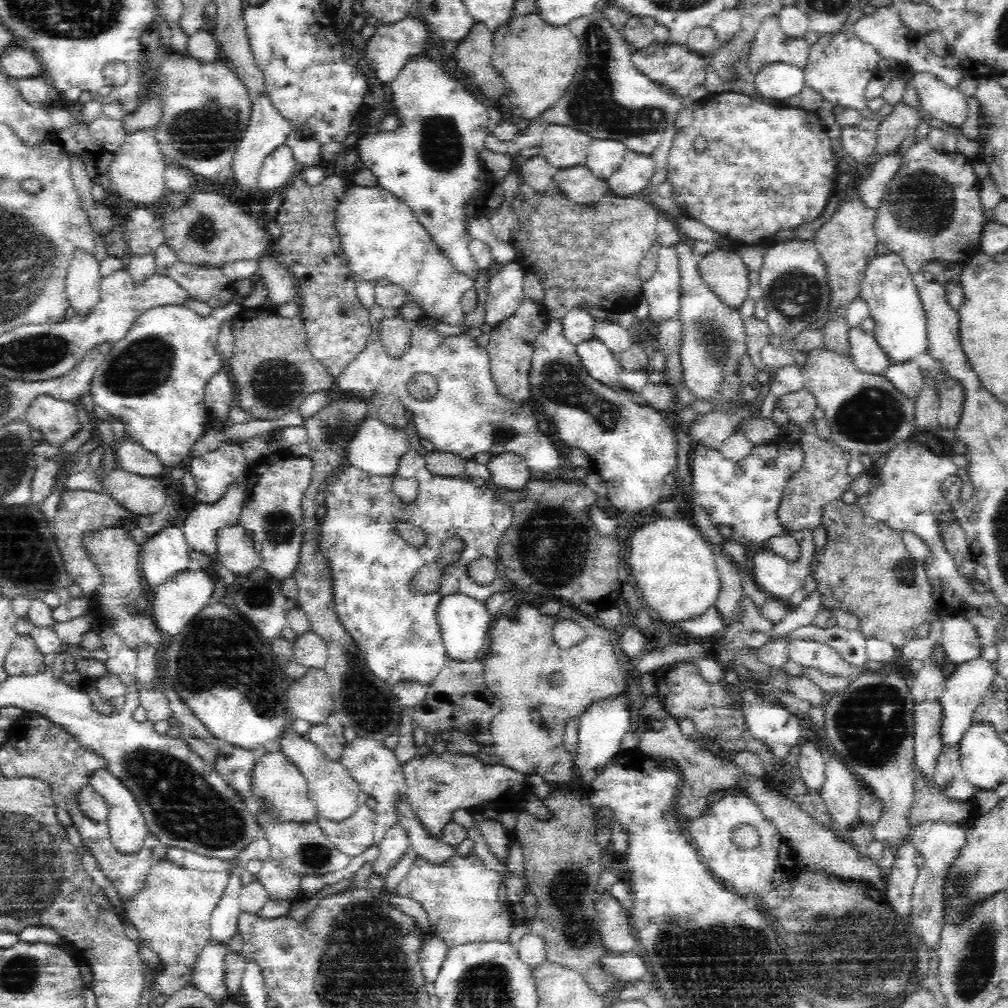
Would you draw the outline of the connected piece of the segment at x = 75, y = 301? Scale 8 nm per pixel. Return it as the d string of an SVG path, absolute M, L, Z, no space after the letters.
M80 246L72 250L72 264L68 272L68 300L76 314L88 312L100 298L100 260Z

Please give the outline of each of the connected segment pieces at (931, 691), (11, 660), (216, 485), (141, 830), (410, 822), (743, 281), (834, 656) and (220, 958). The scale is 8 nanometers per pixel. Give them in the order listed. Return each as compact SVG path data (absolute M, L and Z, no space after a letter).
M928 658L922 668L914 674L914 682L910 684L910 694L916 702L940 702L944 686L946 686L946 674L942 672L940 664L934 658Z
M20 632L6 658L8 676L34 676L44 668L46 654L28 632Z
M224 444L202 458L190 460L186 468L196 478L196 500L216 506L232 484L250 470L248 466L248 458L238 444Z
M110 770L98 772L90 780L90 784L108 802L110 816L106 822L110 826L112 844L120 852L138 852L140 846L146 844L150 830L134 792L126 786L124 780L114 776Z
M404 794L396 796L394 812L396 812L398 824L408 834L408 842L414 848L414 852L418 854L418 858L424 858L436 866L444 866L444 864L450 864L452 858L458 856L454 846L444 844L442 840L438 840L438 836L428 826L424 826L424 822L412 810L412 806Z
M714 250L700 258L700 274L710 290L728 308L740 310L750 292L750 270L738 256L738 252Z
M796 640L796 642L788 644L788 658L792 658L800 666L818 668L830 676L844 674L848 670L854 672L854 678L860 676L860 670L844 664L844 660L840 658L836 648L826 646L820 640Z
M210 936L204 944L196 964L192 966L192 986L200 988L204 994L222 1000L228 996L226 988L226 954L228 946L218 938Z

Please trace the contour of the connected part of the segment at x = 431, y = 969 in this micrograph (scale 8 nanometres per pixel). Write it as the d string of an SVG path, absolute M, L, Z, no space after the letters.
M432 934L424 936L424 950L422 950L420 960L422 960L422 970L424 970L424 976L426 976L426 984L428 984L430 994L434 992L436 980L440 976L440 970L446 962L448 952L450 952L450 946L442 938L432 936Z

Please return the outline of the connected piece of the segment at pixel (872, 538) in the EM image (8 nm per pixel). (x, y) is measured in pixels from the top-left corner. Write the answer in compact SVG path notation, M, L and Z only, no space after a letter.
M832 500L828 502L828 506L824 506L824 520L822 520L822 526L828 530L828 544L826 548L822 550L822 556L818 558L820 564L816 564L816 572L814 572L814 578L816 578L816 584L818 584L818 592L822 594L822 608L820 610L844 610L852 616L858 616L860 624L862 624L862 634L864 638L876 638L876 640L882 640L882 642L888 642L896 648L902 648L902 646L908 646L908 642L916 640L916 630L920 628L920 624L926 624L926 622L932 622L932 618L938 614L936 612L936 588L932 588L932 576L928 576L928 566L920 560L914 560L910 554L908 554L908 544L904 542L904 534L902 532L896 532L892 528L888 528L884 522L878 522L878 520L870 520L866 518L860 508L856 504L846 504L842 500Z

